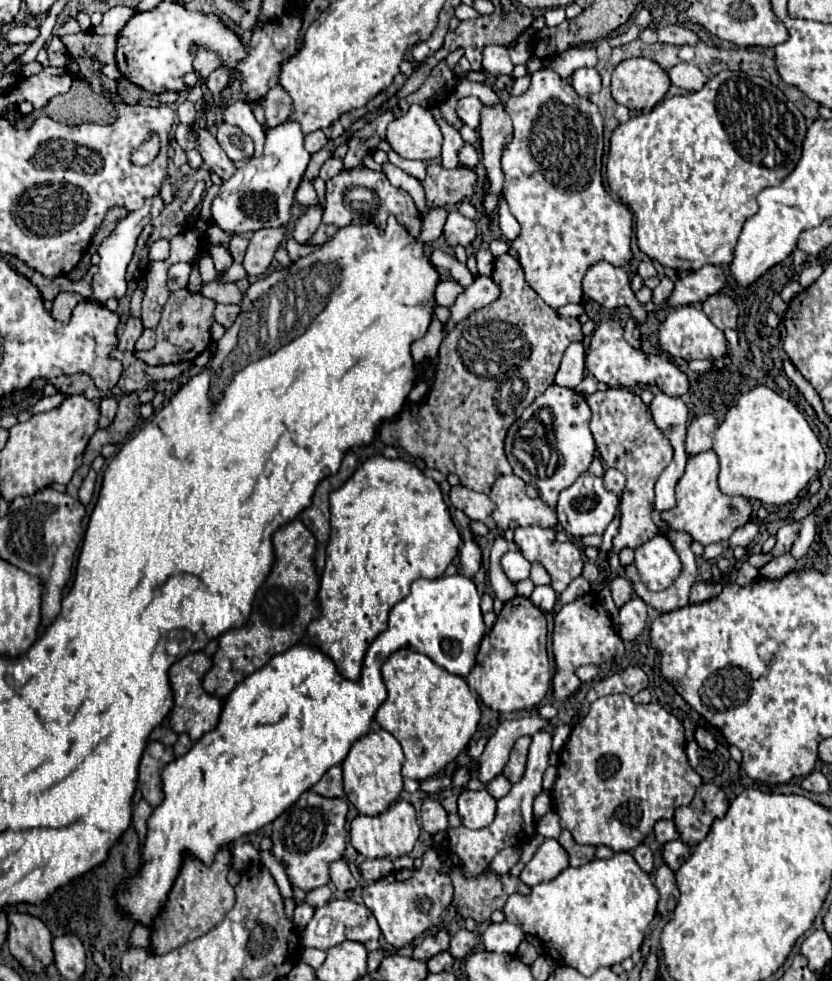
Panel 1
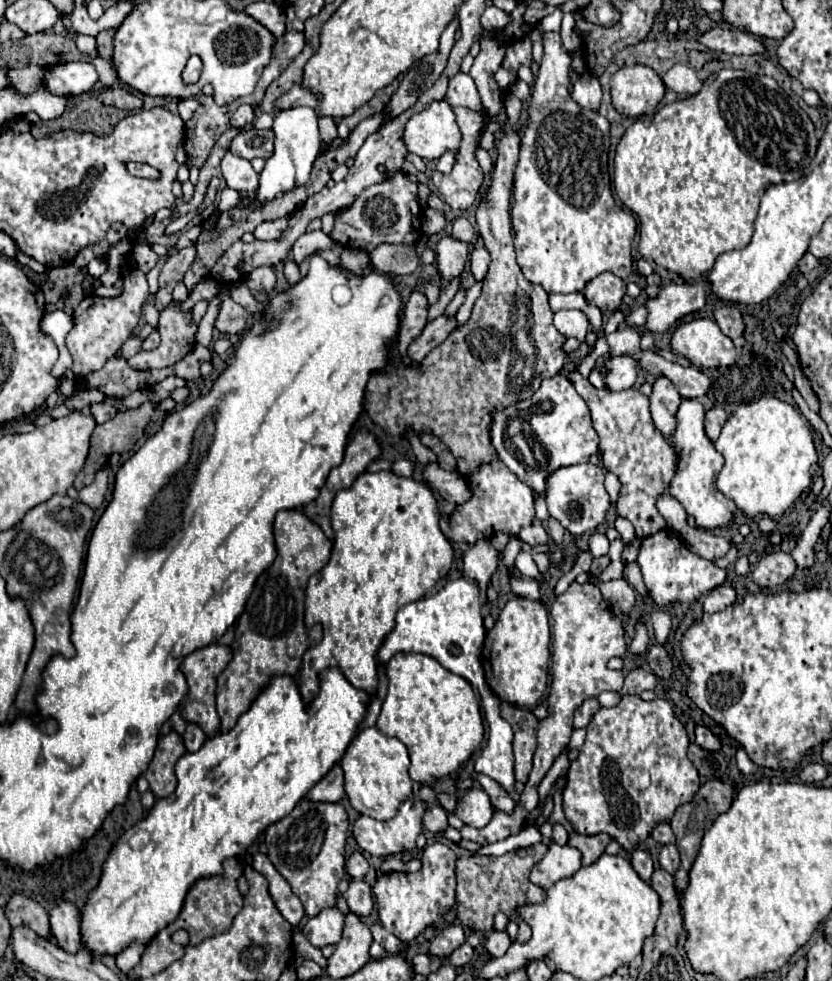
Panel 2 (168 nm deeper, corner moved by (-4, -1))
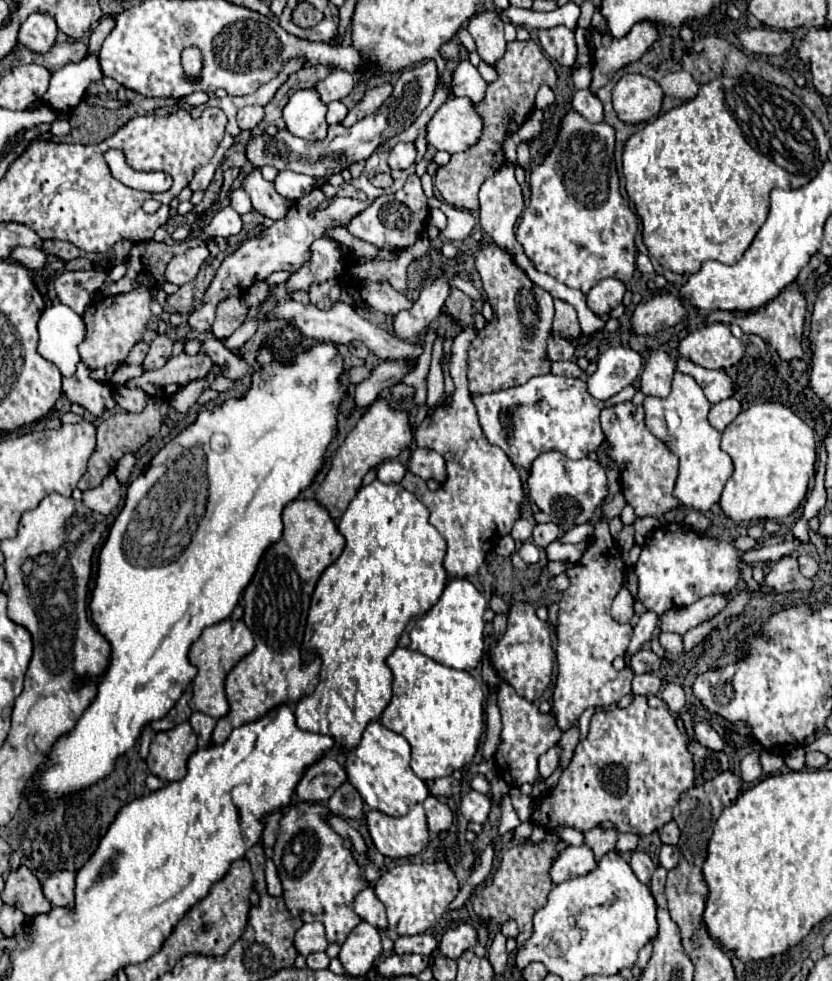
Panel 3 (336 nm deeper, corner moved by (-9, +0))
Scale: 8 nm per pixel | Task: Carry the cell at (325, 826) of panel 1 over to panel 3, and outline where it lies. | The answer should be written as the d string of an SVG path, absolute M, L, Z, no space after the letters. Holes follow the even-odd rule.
M296 801L288 809L284 809L278 829L276 829L276 843L274 843L274 865L278 869L278 877L284 887L284 899L290 909L290 913L304 923L320 921L326 927L328 943L344 943L348 933L360 923L360 917L352 911L354 897L360 889L368 887L366 881L360 877L360 867L354 861L352 853L344 847L344 839L328 825L328 807L322 803L306 803Z

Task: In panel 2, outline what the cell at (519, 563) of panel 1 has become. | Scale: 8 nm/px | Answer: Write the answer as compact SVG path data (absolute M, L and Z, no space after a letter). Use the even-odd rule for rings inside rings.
M519 552L519 556L515 558L515 566L517 566L517 570L523 574L523 576L529 576L529 578L539 578L539 570L537 570L537 566L535 566L535 562L533 562L533 558L531 558L531 554L527 554L527 552Z

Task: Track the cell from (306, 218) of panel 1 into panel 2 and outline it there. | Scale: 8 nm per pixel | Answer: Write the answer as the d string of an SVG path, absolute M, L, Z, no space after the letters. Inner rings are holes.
M317 230L317 232L307 232L303 234L295 244L293 244L293 260L295 264L301 264L307 256L313 256L317 252L323 252L323 250L331 250L337 242L327 236L325 232Z

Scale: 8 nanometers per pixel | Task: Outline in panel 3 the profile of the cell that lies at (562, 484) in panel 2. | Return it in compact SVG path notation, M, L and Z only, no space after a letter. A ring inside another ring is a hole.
M558 451L540 455L532 463L526 483L528 483L528 497L540 507L540 511L550 515L552 521L564 531L568 531L574 525L582 525L590 521L608 495L606 469L598 461L590 461L590 459L570 461Z

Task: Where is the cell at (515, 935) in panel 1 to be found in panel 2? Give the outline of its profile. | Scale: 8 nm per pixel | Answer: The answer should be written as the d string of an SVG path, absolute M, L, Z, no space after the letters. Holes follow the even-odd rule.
M497 930L489 932L487 942L485 942L485 948L489 950L489 954L491 954L491 956L495 956L495 958L503 956L503 954L507 952L507 948L509 948L509 946L511 946L511 940L509 940L507 932L497 932Z

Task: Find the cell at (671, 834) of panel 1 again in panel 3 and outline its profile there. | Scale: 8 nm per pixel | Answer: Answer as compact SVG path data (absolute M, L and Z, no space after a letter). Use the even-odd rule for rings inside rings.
M674 821L666 823L664 827L658 829L658 835L662 839L662 843L668 843L668 845L676 845L678 843L678 837L680 837L680 829L676 827Z

